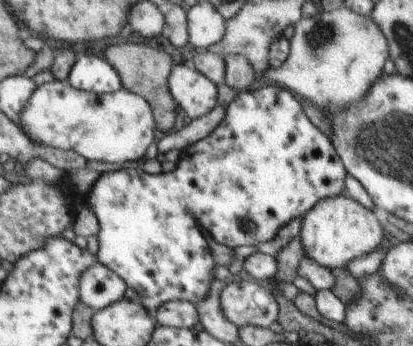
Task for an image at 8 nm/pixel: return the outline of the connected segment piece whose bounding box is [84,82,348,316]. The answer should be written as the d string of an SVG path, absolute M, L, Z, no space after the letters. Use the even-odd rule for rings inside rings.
M261 82L250 92L237 94L226 110L226 116L218 123L218 126L214 128L210 136L190 144L188 148L181 151L176 162L176 170L173 172L156 174L154 176L144 172L141 167L136 165L123 166L118 171L103 173L88 190L84 204L90 206L90 210L94 212L94 216L96 216L99 224L97 236L99 250L96 255L98 261L120 275L120 278L126 282L126 286L132 288L140 296L142 306L152 316L154 316L154 312L160 306L164 305L164 302L186 300L196 305L200 304L208 296L212 280L215 279L214 268L216 268L216 260L214 260L214 256L210 252L208 242L233 249L238 248L238 246L252 246L268 242L268 240L276 238L278 231L284 228L290 220L302 217L308 210L312 210L318 200L334 198L334 196L340 196L343 193L348 194L344 185L348 172L346 172L340 156L336 154L336 150L334 150L334 146L332 146L332 142L328 140L328 137L316 128L310 121L310 118L306 116L300 101L300 98L291 93L289 89L274 85L274 83L270 84L270 82Z

